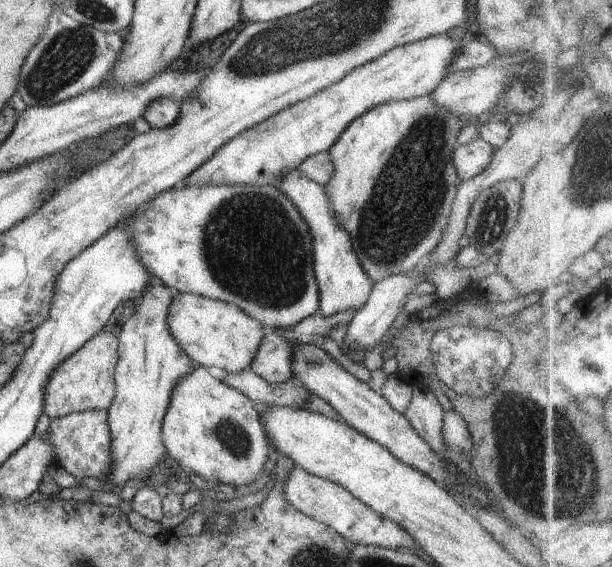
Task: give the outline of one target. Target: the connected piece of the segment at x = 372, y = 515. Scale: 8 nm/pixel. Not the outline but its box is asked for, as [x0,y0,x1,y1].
[284,466,418,549]

